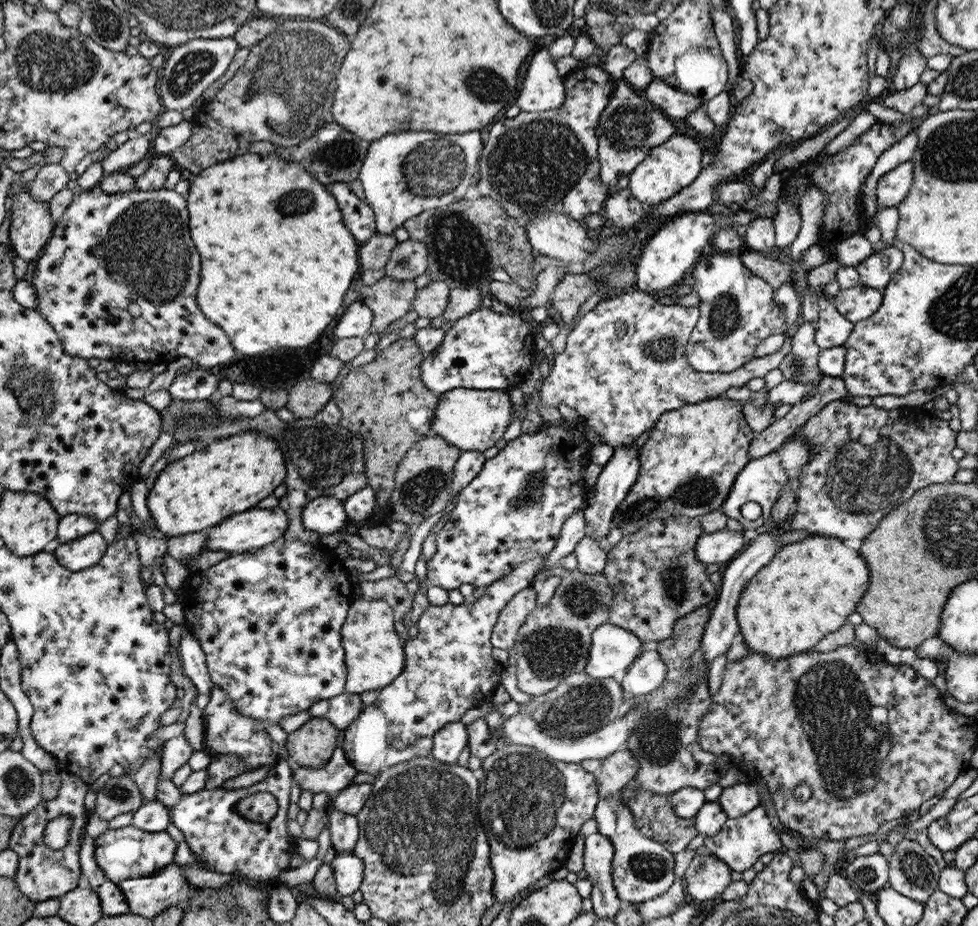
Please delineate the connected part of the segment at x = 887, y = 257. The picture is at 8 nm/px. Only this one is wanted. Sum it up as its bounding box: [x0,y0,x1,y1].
[854,246,903,289]

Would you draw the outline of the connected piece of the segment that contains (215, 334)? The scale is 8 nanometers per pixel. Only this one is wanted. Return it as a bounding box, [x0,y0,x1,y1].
[32,185,234,369]

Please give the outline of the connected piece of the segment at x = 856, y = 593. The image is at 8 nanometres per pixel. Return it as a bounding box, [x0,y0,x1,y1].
[736,536,870,660]

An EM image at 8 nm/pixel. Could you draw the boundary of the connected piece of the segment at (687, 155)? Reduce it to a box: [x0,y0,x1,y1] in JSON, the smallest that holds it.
[629,136,702,206]

